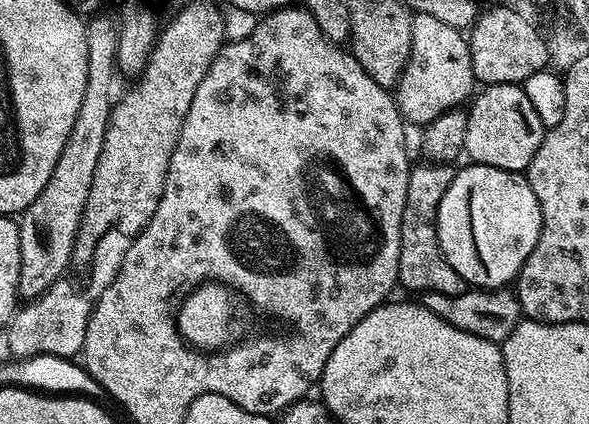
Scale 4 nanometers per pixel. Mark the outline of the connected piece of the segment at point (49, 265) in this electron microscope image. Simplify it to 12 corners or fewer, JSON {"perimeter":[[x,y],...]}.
{"perimeter":[[86,22],[86,92],[19,215],[21,299],[69,273],[106,144],[118,26]]}

